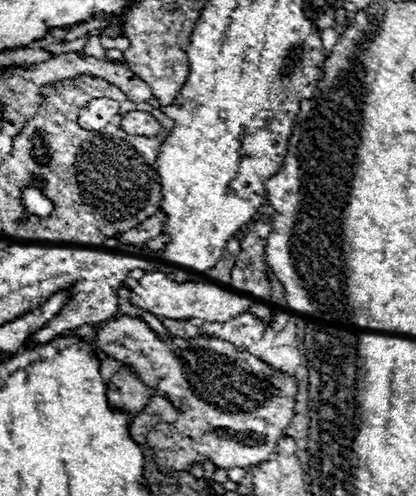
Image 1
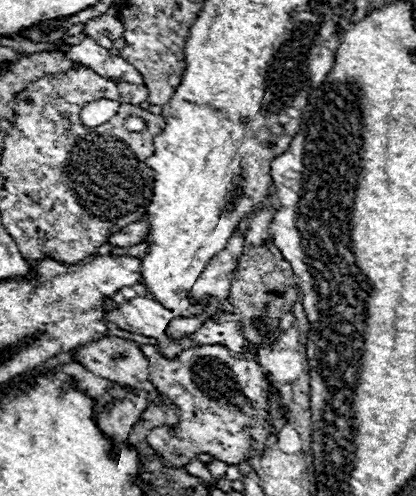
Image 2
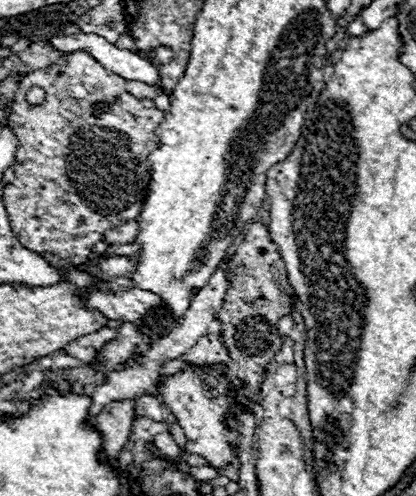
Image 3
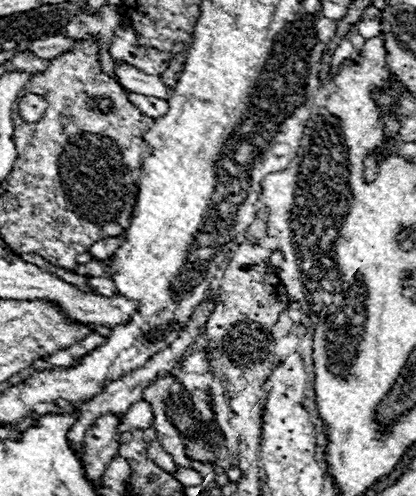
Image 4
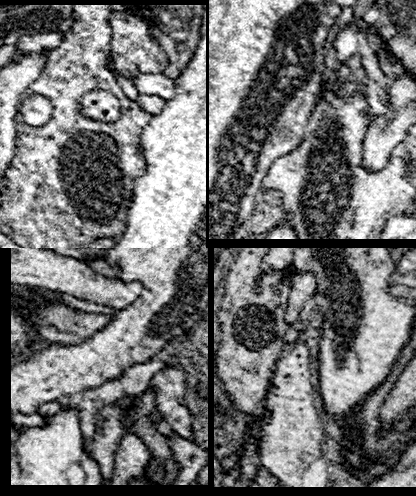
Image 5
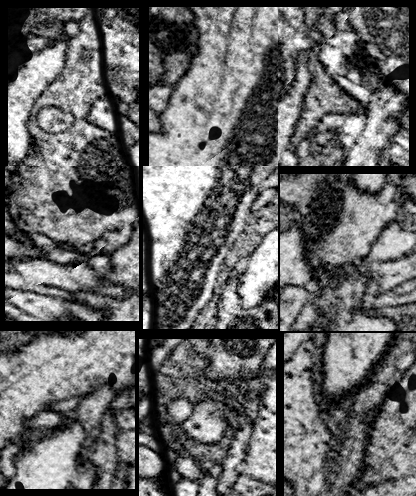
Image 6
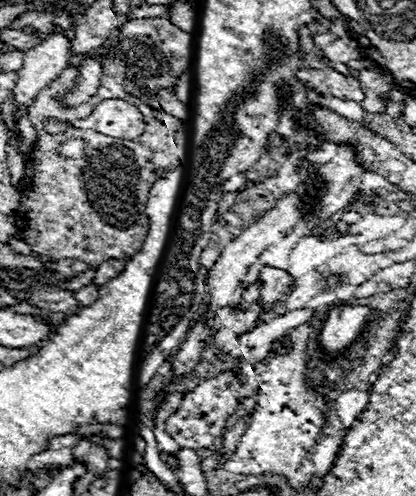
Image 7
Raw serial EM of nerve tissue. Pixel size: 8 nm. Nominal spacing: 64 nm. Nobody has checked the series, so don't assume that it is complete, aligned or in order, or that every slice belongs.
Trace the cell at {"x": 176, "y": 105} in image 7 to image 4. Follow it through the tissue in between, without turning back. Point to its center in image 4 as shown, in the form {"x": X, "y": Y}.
{"x": 153, "y": 107}

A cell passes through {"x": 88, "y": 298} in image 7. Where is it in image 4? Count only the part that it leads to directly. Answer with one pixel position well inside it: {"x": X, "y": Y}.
{"x": 105, "y": 288}

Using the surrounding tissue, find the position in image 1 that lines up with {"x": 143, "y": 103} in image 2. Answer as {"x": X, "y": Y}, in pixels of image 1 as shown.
{"x": 145, "y": 104}

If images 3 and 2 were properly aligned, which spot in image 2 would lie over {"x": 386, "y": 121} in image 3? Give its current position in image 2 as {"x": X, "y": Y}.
{"x": 390, "y": 113}

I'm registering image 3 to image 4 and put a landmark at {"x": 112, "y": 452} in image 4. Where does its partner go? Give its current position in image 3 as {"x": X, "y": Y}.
{"x": 117, "y": 445}

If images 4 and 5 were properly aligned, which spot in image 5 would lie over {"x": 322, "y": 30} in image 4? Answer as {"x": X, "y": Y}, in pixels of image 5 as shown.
{"x": 328, "y": 13}

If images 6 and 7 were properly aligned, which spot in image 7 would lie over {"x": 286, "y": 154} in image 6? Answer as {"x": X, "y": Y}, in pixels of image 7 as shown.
{"x": 279, "y": 138}

